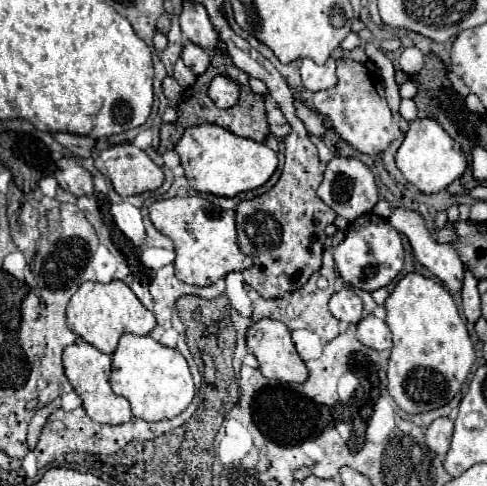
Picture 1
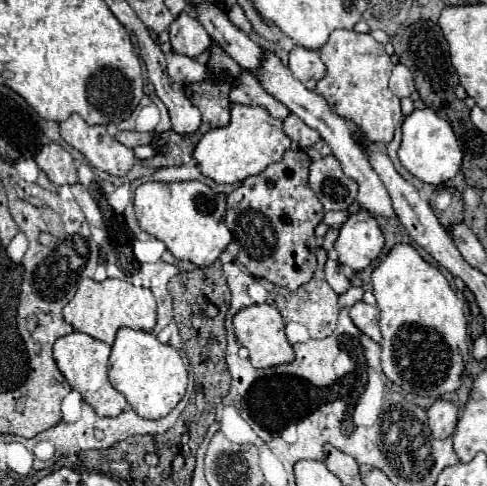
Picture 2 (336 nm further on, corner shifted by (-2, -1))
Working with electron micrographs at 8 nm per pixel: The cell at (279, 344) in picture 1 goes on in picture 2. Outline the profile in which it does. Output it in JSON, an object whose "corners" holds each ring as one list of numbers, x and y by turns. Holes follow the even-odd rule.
{"corners":[[253,304,253,306,239,310,233,316,233,330,235,330,237,342,249,350,249,360,255,368,271,368,279,364,289,364,295,358,293,348,287,342,283,328,285,328,283,318,279,310,271,304]]}

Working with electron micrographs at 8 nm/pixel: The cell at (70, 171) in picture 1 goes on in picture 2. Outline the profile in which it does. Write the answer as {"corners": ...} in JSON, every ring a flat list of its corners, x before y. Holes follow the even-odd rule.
{"corners":[[45,144,45,148,41,148,41,152,35,156,35,162,55,186,77,182,77,168,73,158,59,144]]}

